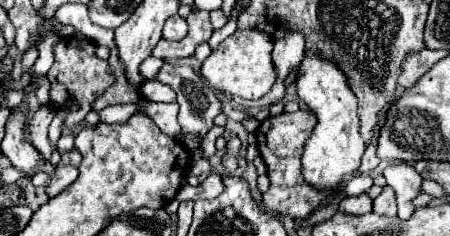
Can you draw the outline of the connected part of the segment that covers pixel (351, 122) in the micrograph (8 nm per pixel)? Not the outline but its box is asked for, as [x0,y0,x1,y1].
[297,55,365,189]

